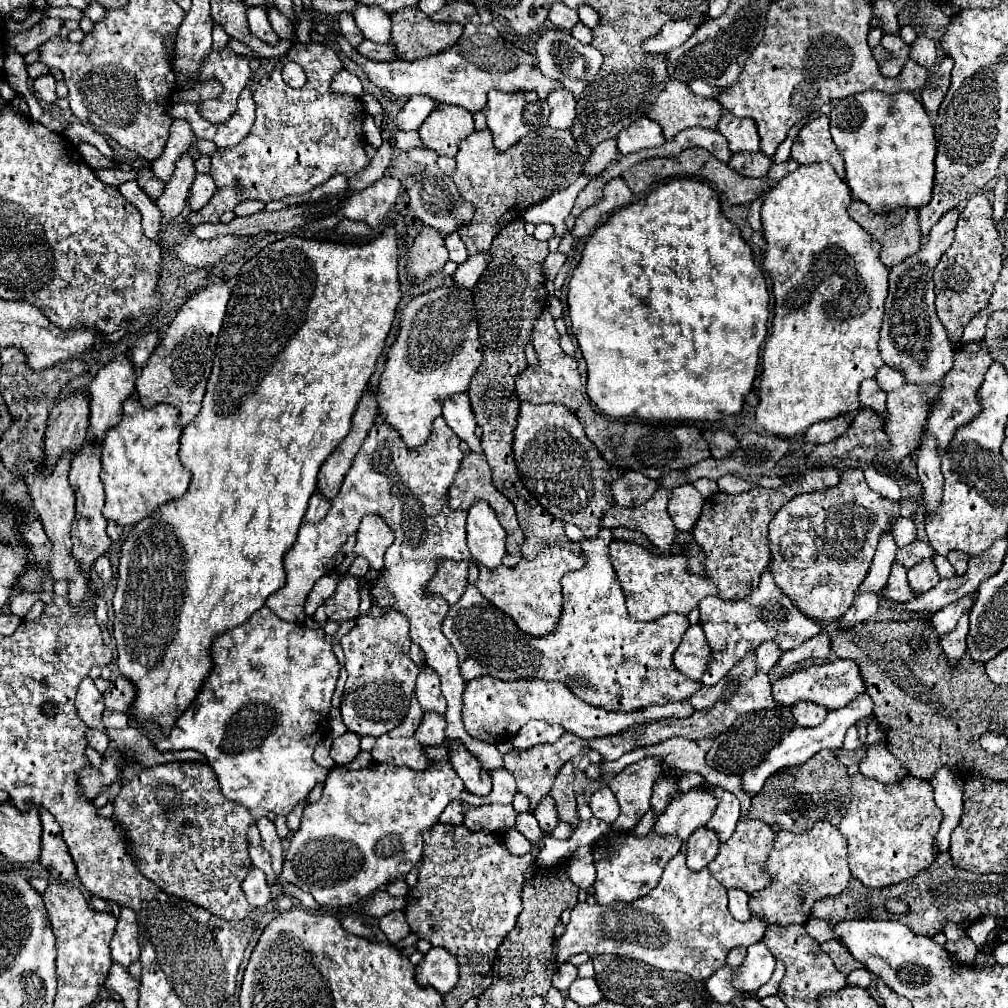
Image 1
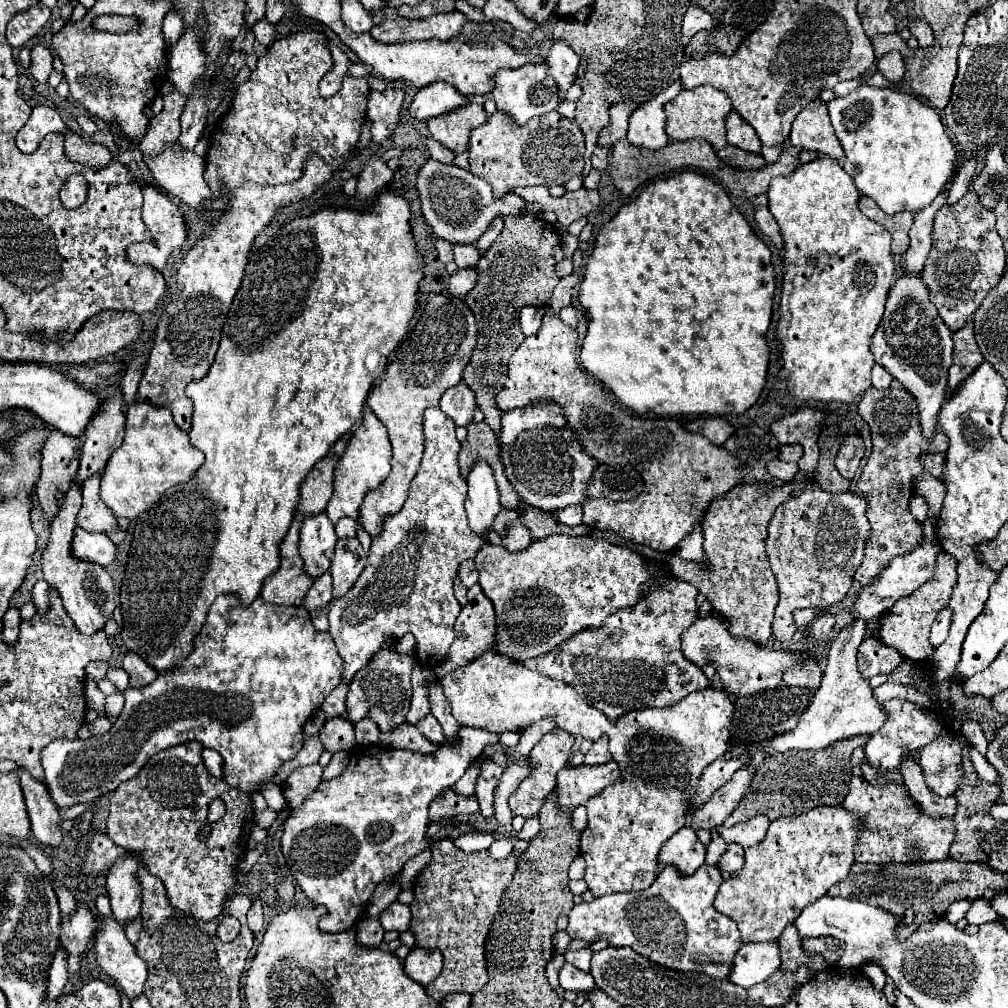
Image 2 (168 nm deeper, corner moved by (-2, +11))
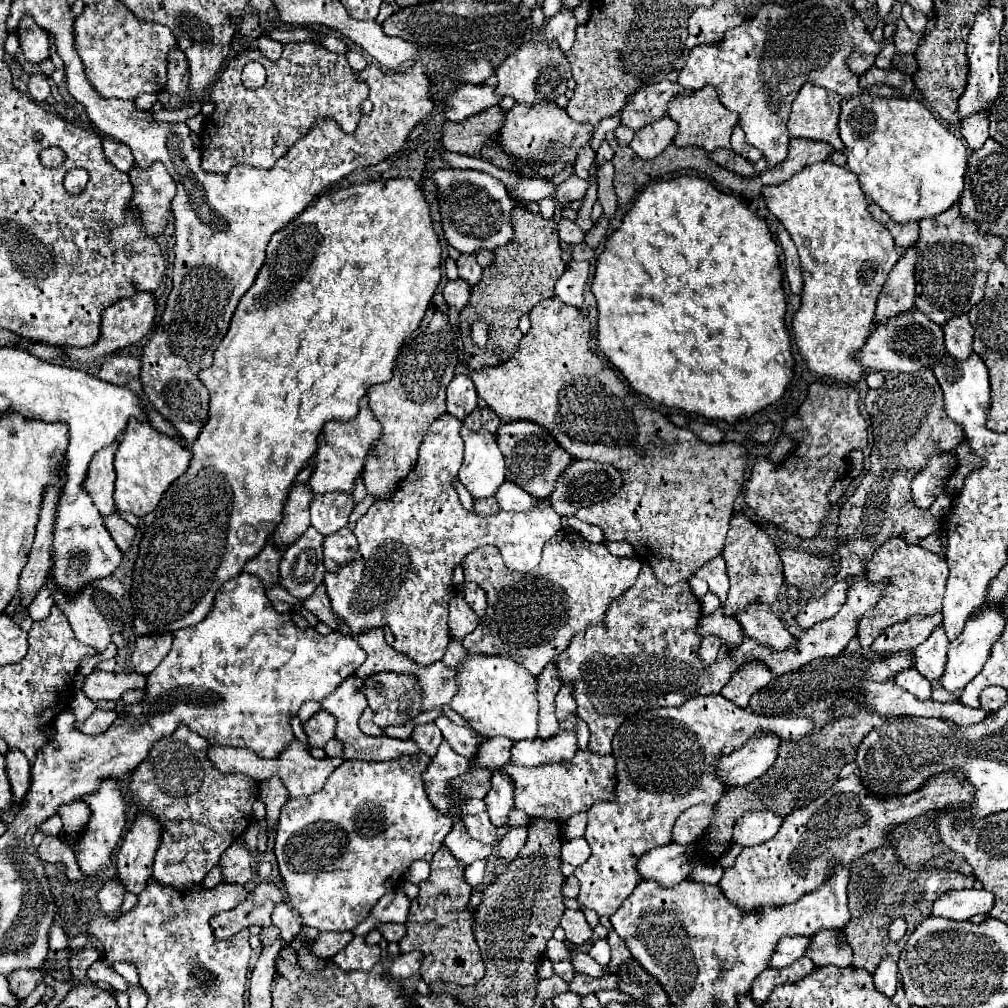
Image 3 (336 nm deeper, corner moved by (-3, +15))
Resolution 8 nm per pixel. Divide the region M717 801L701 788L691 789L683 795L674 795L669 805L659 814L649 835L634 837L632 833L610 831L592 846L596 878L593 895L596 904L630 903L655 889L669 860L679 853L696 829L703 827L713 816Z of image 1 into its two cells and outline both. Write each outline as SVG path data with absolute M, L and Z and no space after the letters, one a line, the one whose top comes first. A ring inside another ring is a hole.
M701 788L683 795L674 795L659 814L652 828L657 836L676 837L686 843L696 829L703 827L713 816L717 801Z
M612 830L600 837L592 846L596 869L593 882L596 904L626 904L647 895L657 887L666 864L679 853L684 843L676 837L657 836L652 831L645 837L634 837L632 833Z

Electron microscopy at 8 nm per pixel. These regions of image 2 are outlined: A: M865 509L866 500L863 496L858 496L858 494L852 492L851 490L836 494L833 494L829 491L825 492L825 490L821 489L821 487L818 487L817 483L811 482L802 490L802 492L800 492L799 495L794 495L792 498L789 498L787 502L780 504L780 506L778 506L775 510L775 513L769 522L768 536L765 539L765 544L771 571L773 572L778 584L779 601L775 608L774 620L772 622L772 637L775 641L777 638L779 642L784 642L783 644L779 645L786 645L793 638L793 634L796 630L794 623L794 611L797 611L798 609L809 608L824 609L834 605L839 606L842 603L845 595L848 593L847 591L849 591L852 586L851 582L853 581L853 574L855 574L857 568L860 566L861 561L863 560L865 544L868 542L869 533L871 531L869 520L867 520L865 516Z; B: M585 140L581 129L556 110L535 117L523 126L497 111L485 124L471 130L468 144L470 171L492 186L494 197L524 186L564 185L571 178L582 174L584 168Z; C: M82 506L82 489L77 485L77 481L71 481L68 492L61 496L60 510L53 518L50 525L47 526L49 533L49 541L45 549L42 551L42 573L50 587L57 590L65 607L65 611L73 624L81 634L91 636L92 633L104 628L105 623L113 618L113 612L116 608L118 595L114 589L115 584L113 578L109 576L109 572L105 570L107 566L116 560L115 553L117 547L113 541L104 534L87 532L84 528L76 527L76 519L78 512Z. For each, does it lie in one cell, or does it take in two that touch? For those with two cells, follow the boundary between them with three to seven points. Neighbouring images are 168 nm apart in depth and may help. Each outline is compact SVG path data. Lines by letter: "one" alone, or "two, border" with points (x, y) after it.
A: one
B: one
C: two, border (76, 527), (70, 540), (70, 553), (78, 559), (99, 563), (105, 567)

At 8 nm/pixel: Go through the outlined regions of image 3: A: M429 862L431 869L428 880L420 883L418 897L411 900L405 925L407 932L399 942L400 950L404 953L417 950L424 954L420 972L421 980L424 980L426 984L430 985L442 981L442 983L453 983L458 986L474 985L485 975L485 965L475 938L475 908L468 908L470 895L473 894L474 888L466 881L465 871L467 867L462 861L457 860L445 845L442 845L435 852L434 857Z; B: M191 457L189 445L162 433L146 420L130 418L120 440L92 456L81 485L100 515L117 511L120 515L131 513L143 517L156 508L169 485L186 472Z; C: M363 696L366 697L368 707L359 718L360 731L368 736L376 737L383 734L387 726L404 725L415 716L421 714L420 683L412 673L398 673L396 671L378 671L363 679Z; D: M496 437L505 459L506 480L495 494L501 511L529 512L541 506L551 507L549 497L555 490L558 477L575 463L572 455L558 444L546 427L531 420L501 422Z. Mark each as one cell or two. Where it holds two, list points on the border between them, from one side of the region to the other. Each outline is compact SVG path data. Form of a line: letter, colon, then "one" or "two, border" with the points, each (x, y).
A: one
B: two, border (119, 440), (112, 463), (115, 472), (112, 498), (116, 510)
C: two, border (368, 706), (372, 713), (373, 722), (382, 728)
D: two, border (506, 480), (513, 481), (535, 497), (548, 499)

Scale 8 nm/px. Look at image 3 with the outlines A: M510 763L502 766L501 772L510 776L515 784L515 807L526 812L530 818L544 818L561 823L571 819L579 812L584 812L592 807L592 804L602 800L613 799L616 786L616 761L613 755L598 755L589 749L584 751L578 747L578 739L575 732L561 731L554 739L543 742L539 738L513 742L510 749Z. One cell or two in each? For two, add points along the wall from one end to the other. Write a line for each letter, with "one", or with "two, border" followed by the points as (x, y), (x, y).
A: two, border (579, 749), (569, 762), (551, 762), (530, 766), (510, 763)

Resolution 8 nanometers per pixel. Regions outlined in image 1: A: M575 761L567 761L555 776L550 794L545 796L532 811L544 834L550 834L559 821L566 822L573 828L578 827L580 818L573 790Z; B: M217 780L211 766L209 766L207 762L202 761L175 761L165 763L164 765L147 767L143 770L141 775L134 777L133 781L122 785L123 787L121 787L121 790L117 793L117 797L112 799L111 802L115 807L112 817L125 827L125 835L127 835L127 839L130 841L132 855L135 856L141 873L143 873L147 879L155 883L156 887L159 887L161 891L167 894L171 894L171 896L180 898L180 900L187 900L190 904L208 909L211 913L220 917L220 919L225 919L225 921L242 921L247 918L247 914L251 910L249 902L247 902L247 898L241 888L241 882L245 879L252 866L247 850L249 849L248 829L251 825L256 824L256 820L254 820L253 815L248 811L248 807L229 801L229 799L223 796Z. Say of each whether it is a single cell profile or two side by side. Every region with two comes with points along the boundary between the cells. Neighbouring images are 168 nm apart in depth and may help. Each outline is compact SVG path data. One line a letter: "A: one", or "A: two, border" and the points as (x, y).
A: two, border (550, 794), (554, 800), (559, 820)
B: one

